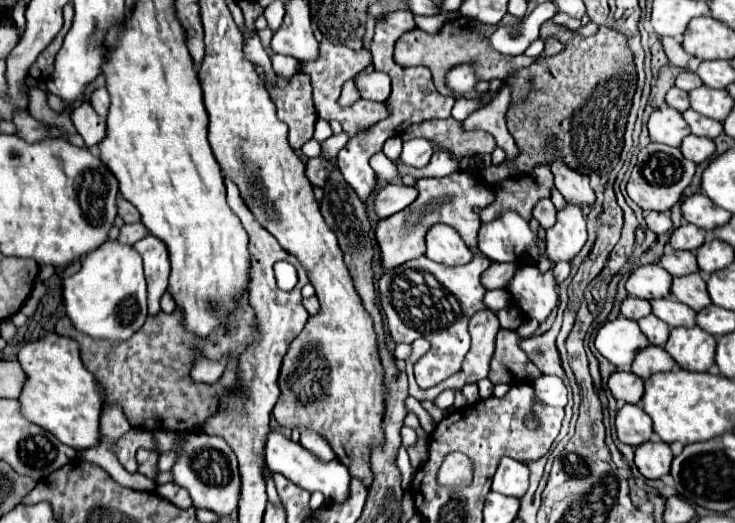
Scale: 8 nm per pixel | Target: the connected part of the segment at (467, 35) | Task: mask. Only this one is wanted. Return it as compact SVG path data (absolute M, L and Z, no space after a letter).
M506 14L496 26L488 26L482 24L474 18L466 18L466 16L458 16L458 22L446 22L440 32L436 34L428 34L422 30L410 30L408 34L404 34L396 46L394 46L394 62L400 66L426 66L432 72L436 90L442 96L452 96L452 90L448 90L446 86L446 74L448 70L452 70L452 66L460 66L460 64L470 64L476 66L476 70L480 70L480 80L490 80L490 78L500 78L506 80L508 74L512 74L514 70L520 70L524 66L530 66L534 62L534 58L528 56L506 56L500 54L496 50L492 50L488 46L488 38L492 36L492 32L504 24L516 24L520 22L516 16Z

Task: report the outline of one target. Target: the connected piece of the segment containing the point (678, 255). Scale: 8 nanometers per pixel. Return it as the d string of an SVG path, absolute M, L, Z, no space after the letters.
M668 250L660 264L672 274L672 276L688 276L698 272L698 264L696 264L696 256L694 252L678 252L678 250Z

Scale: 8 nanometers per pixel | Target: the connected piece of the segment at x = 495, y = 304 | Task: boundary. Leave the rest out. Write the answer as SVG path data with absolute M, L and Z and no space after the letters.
M506 288L488 290L488 292L486 292L486 296L484 296L484 304L486 304L490 310L494 310L494 312L502 310L504 306L508 306L508 304L510 304L510 300L512 300L512 296L508 294L508 290L506 290Z

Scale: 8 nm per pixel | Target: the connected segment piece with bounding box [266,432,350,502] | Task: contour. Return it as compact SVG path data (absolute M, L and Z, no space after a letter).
M278 432L268 434L266 464L268 464L270 472L284 474L288 480L292 480L294 484L298 484L300 488L304 488L308 492L318 490L330 502L344 502L344 500L348 500L348 494L350 494L350 474L348 474L348 468L338 458L334 458L330 462L320 462L312 452L304 450L300 446L300 442L292 442L284 434L278 434Z

